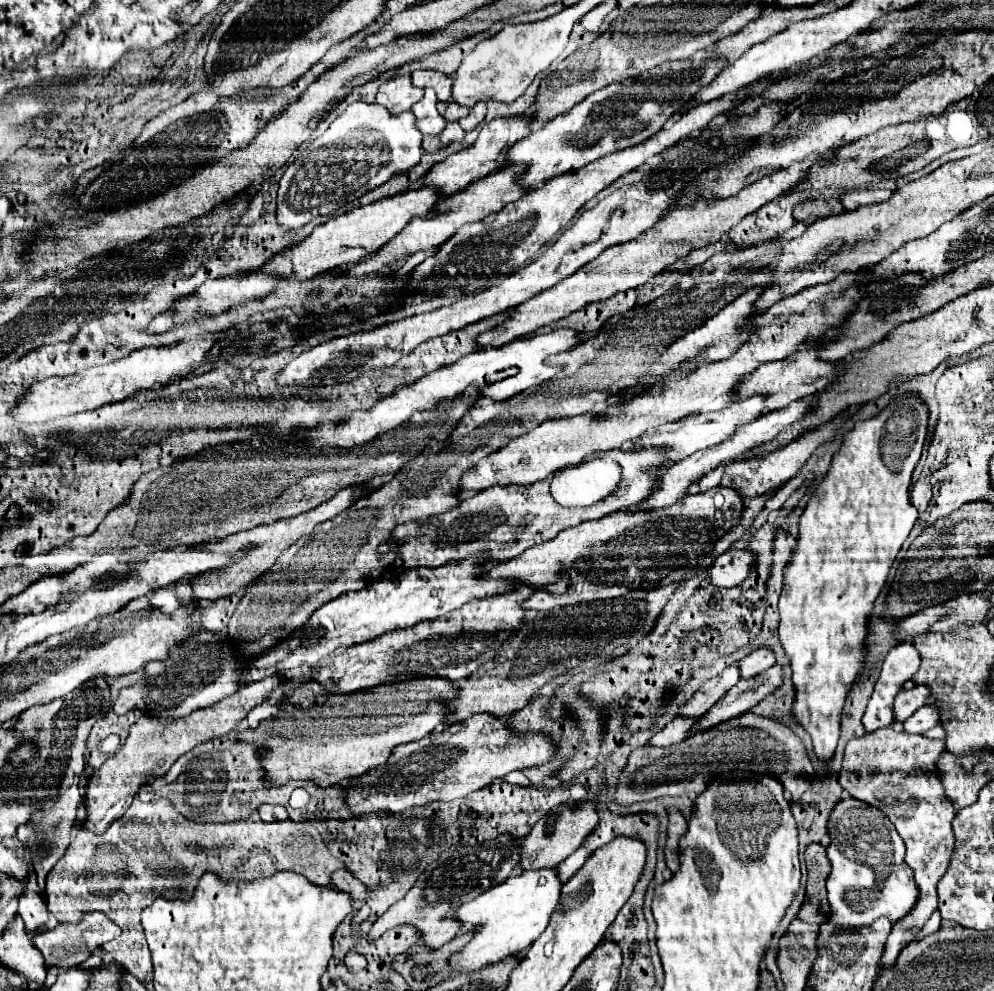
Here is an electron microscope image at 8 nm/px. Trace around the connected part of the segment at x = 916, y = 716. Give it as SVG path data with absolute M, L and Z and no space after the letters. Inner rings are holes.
M922 706L904 722L904 730L910 734L924 734L934 726L940 726L940 712L936 706Z

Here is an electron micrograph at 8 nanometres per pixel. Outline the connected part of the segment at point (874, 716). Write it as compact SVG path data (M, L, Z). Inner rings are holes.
M904 642L892 648L884 660L882 674L876 682L874 694L864 712L862 724L866 732L888 728L894 720L894 698L904 690L904 682L918 671L921 657L912 642Z

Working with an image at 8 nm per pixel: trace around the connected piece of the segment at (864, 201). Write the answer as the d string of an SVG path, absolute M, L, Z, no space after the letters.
M866 188L866 190L850 190L850 192L842 194L840 202L844 204L846 210L854 210L854 208L860 208L860 206L884 202L890 196L892 196L892 190L872 190L872 188Z

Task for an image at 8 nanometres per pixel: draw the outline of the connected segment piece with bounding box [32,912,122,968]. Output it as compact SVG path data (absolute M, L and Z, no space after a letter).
M86 912L82 914L82 920L78 924L72 924L72 926L64 926L64 924L58 924L56 928L52 930L46 930L46 932L40 932L34 936L32 944L42 952L44 956L44 962L46 966L58 966L58 968L68 968L70 964L76 966L76 964L82 964L96 948L100 948L104 942L108 940L114 940L120 936L120 928L104 914L100 912Z

